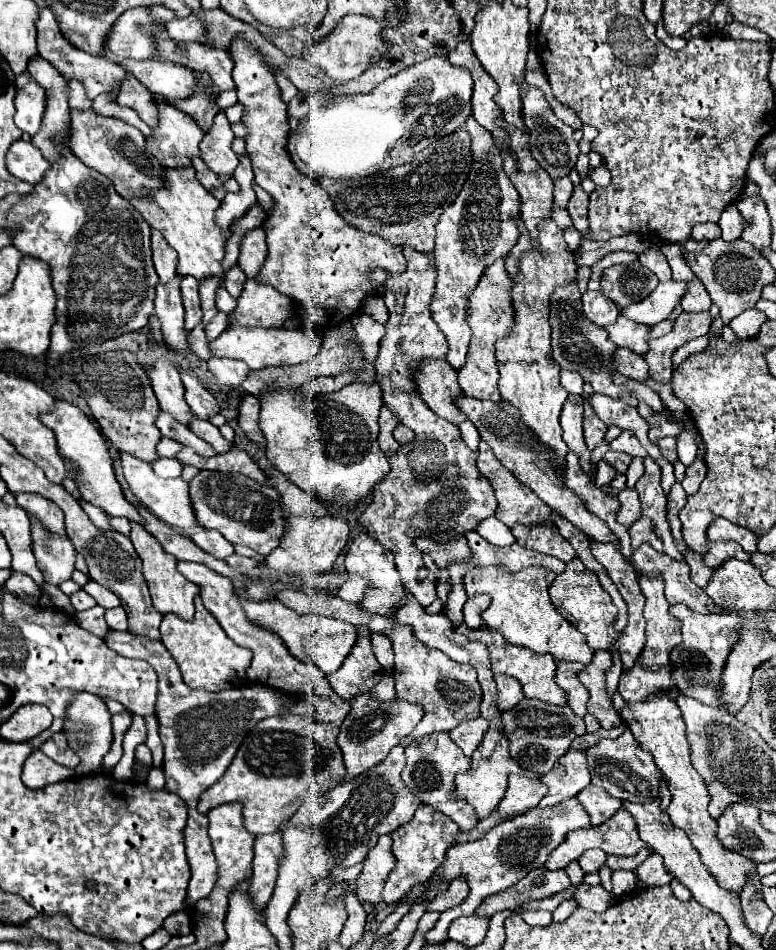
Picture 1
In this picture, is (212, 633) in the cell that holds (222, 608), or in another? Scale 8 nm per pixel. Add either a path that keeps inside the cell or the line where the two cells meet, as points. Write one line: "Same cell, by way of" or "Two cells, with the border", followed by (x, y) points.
Two cells, with the border (200, 595), (206, 610), (216, 618), (222, 630), (238, 646), (252, 651), (251, 664), (247, 669), (247, 682)

